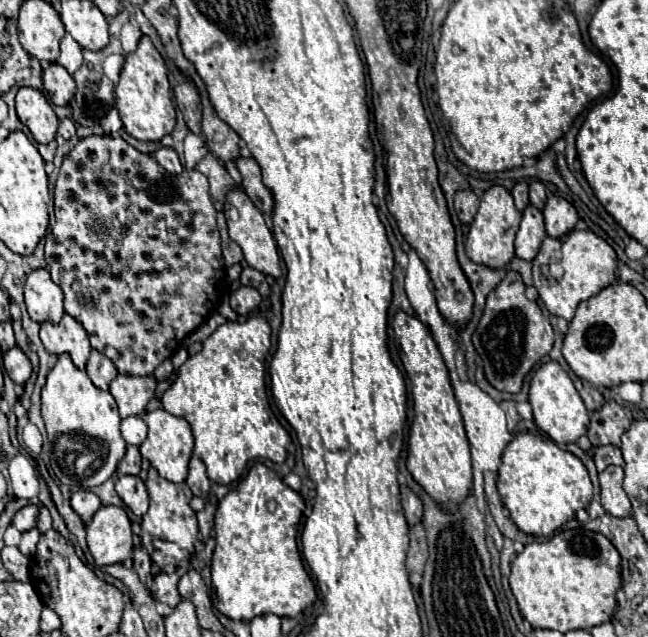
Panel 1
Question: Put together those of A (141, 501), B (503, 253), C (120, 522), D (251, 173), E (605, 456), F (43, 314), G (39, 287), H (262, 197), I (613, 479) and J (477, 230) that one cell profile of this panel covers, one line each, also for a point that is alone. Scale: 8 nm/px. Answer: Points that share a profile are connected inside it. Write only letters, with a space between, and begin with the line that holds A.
A
B J
C
D H
E
F G
I

